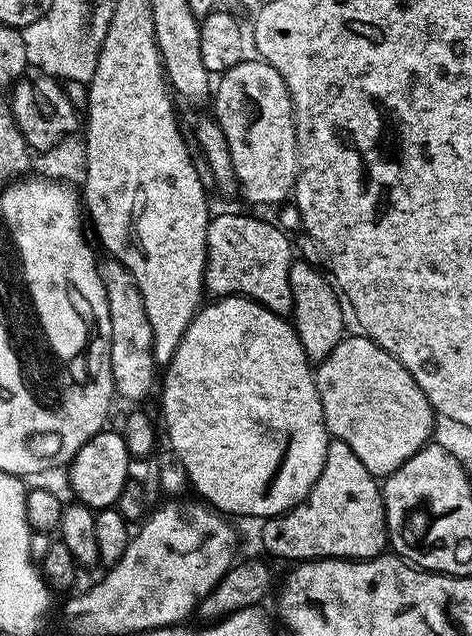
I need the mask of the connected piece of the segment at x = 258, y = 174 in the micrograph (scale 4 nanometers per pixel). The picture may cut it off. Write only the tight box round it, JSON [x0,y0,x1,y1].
[212,59,298,205]

